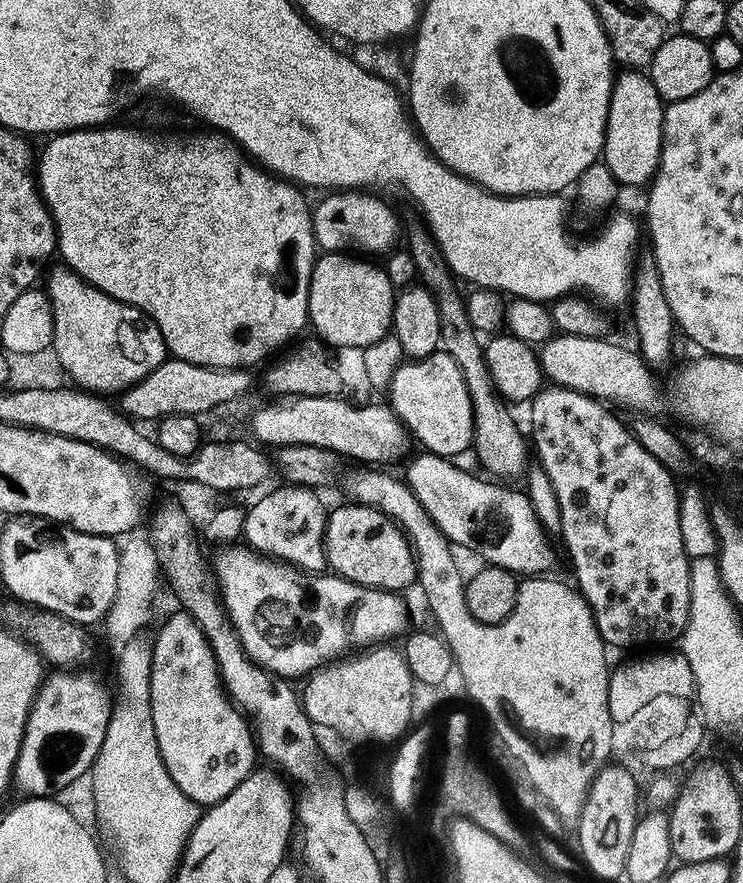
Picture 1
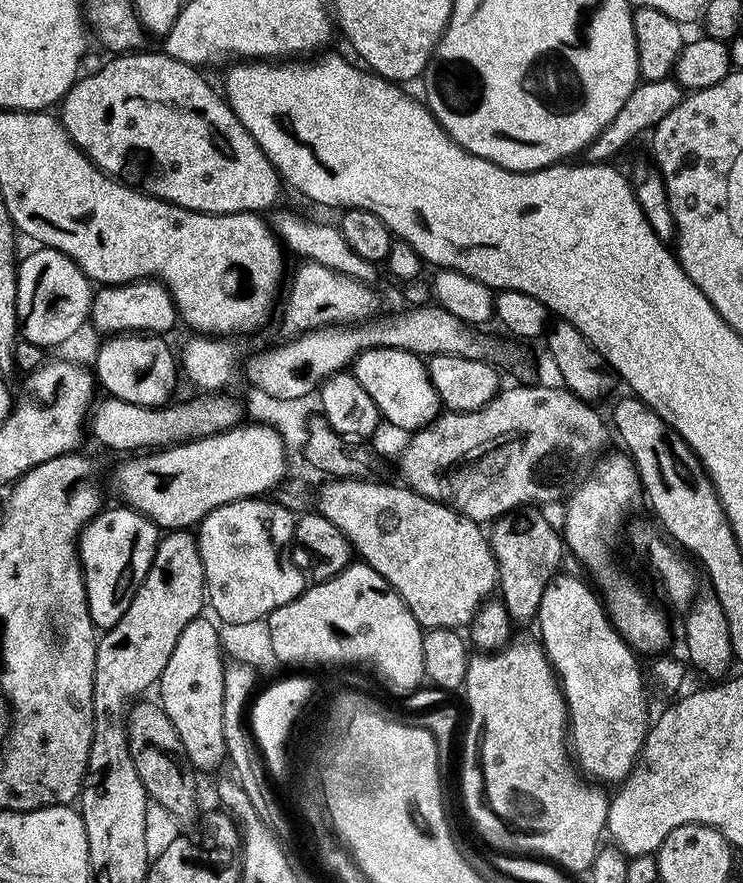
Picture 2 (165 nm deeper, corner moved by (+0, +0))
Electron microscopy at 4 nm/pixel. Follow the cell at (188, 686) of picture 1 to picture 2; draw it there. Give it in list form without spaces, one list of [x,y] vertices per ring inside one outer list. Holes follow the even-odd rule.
[[[204,619],[192,620],[182,630],[174,654],[170,654],[170,662],[166,662],[166,670],[162,670],[158,681],[158,703],[170,722],[174,722],[188,762],[196,770],[216,768],[226,760],[222,736],[223,682],[218,678],[218,666],[216,670],[217,625]]]

